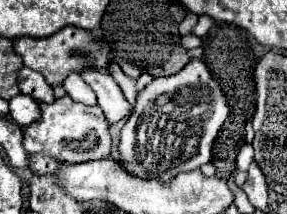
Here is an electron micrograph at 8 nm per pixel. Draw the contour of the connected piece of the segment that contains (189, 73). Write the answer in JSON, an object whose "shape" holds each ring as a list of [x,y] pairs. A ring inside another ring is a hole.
{"shape":[[[192,58],[178,74],[166,78],[154,78],[138,94],[134,112],[130,114],[130,118],[126,120],[120,132],[118,164],[124,170],[130,170],[130,174],[134,174],[136,178],[154,178],[158,182],[170,182],[170,178],[176,178],[178,174],[188,170],[198,170],[200,166],[212,160],[212,146],[216,134],[230,116],[232,116],[232,108],[222,84],[212,78],[208,66],[202,60]]]}

